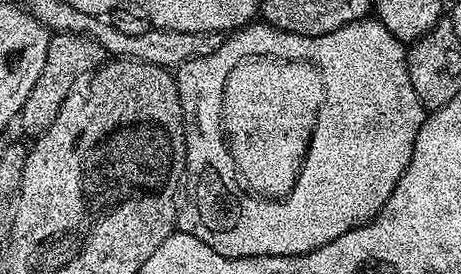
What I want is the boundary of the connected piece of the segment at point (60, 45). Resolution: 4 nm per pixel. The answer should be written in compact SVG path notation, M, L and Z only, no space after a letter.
M52 34L49 40L49 52L45 52L45 68L41 68L41 76L37 76L37 84L33 84L33 92L29 92L29 100L25 100L23 111L19 114L18 125L23 125L31 136L44 134L53 124L65 96L73 88L73 84L81 77L99 69L105 61L101 44L97 40L86 38L80 34Z

